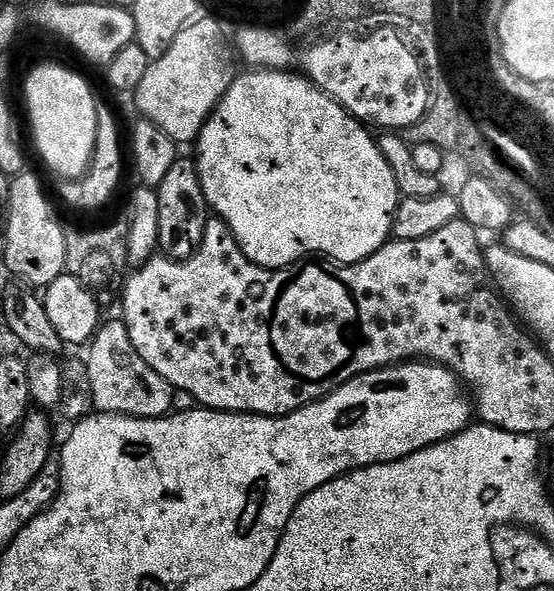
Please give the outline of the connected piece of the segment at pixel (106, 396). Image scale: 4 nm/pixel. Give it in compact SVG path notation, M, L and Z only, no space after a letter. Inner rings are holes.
M108 319L102 323L87 351L89 354L86 354L85 361L88 377L91 378L94 407L98 411L149 419L168 415L172 411L175 390L149 363L140 358L122 319Z

